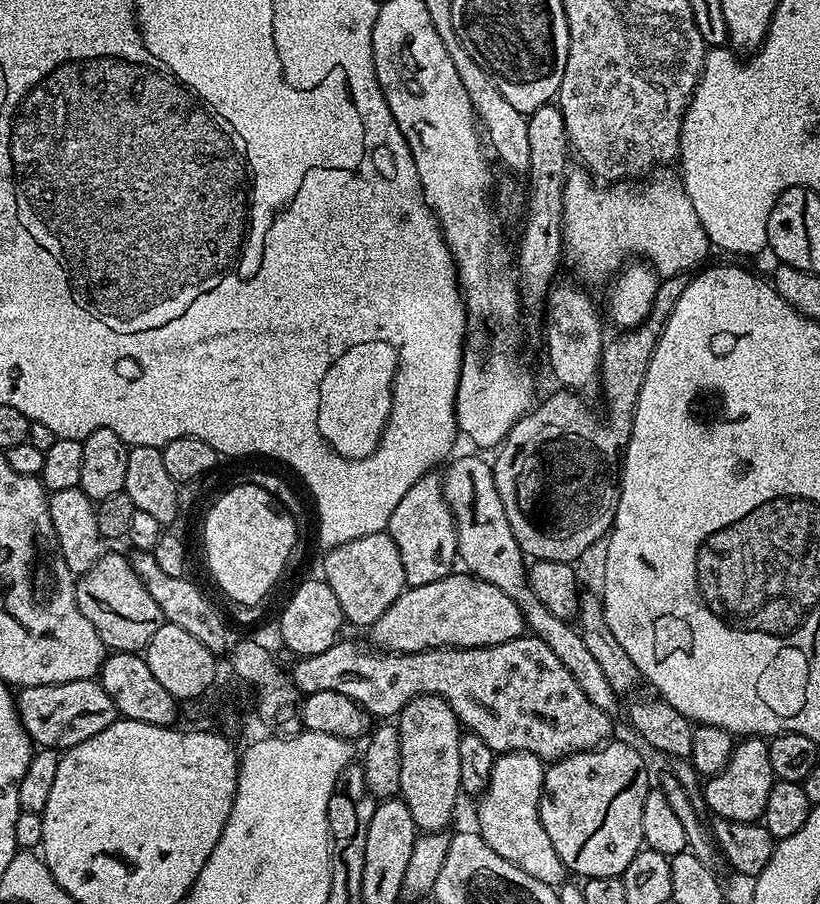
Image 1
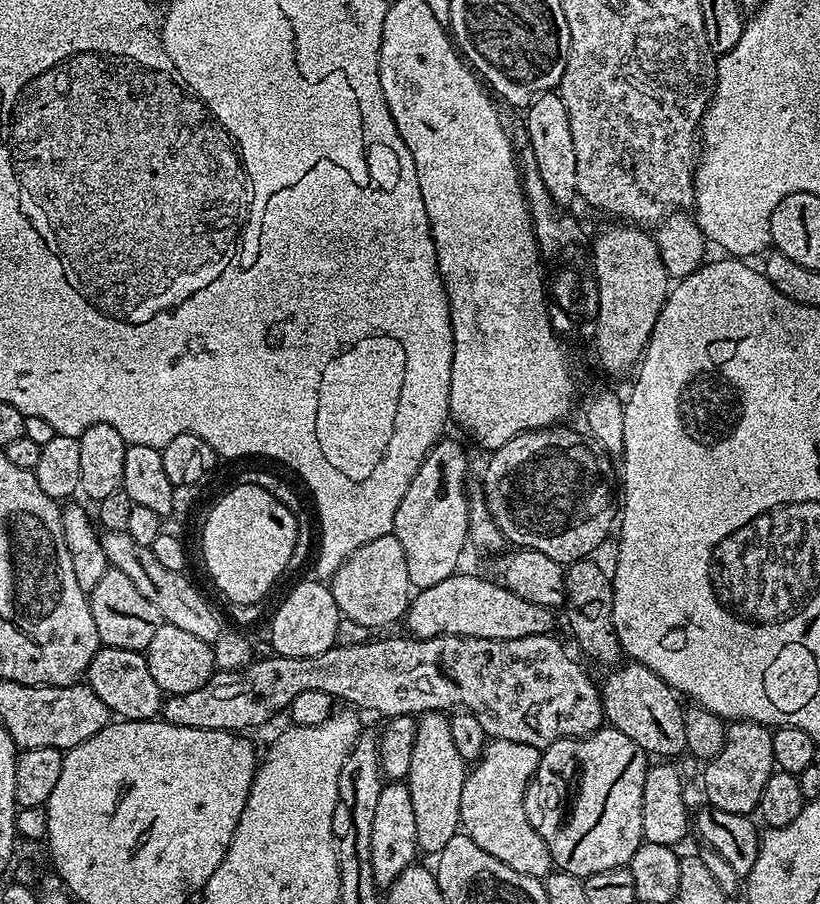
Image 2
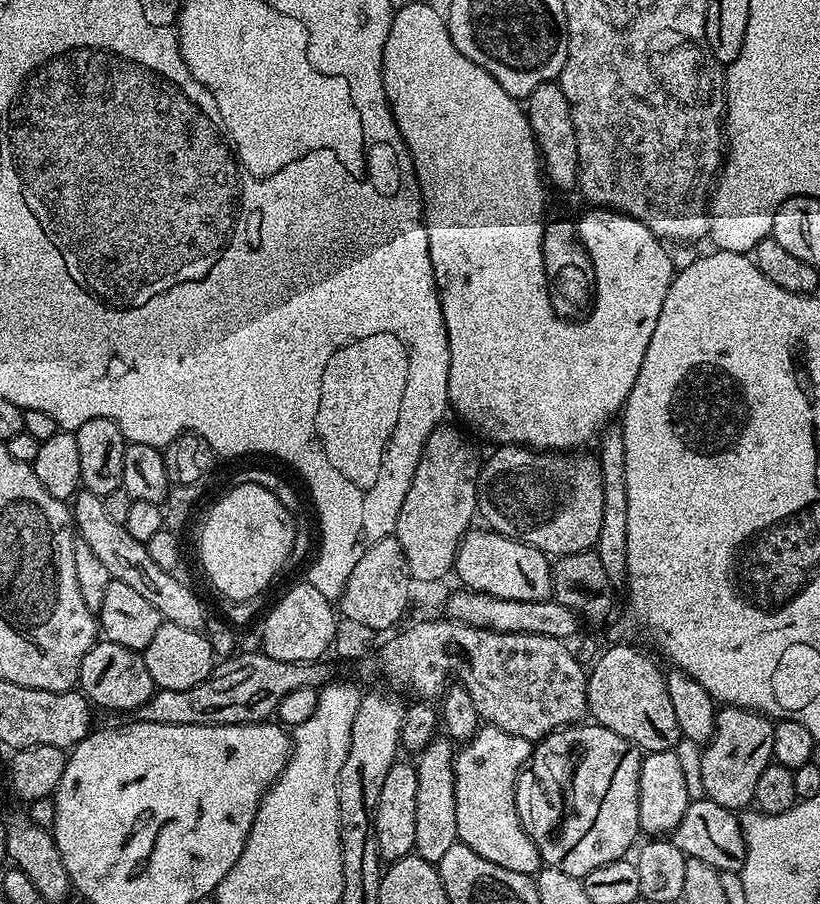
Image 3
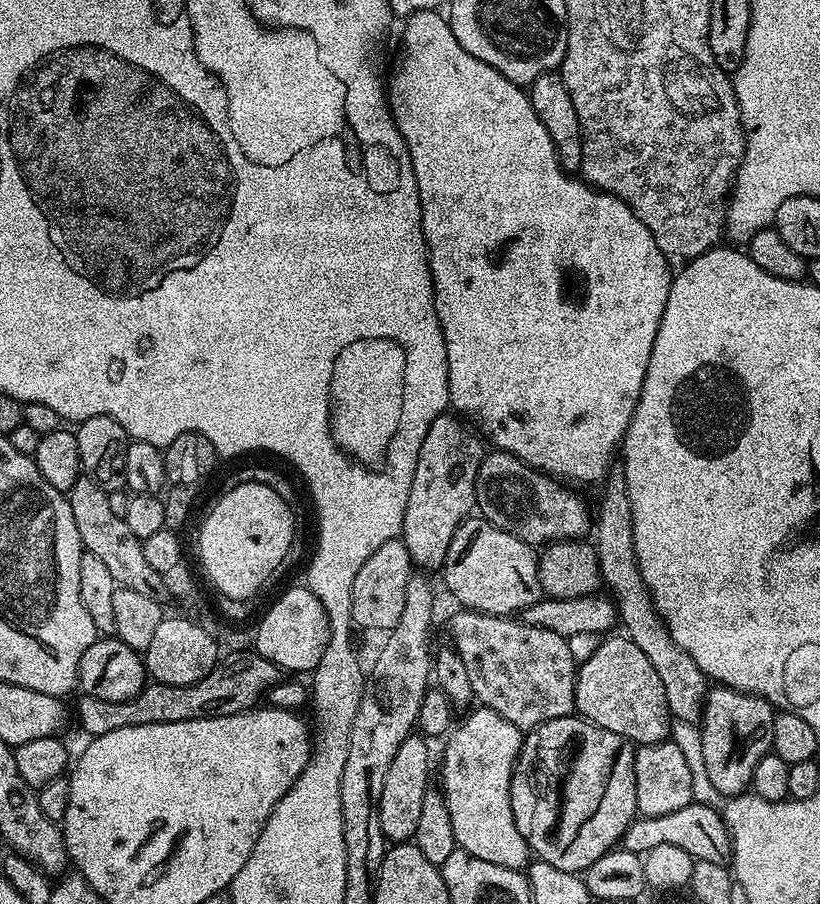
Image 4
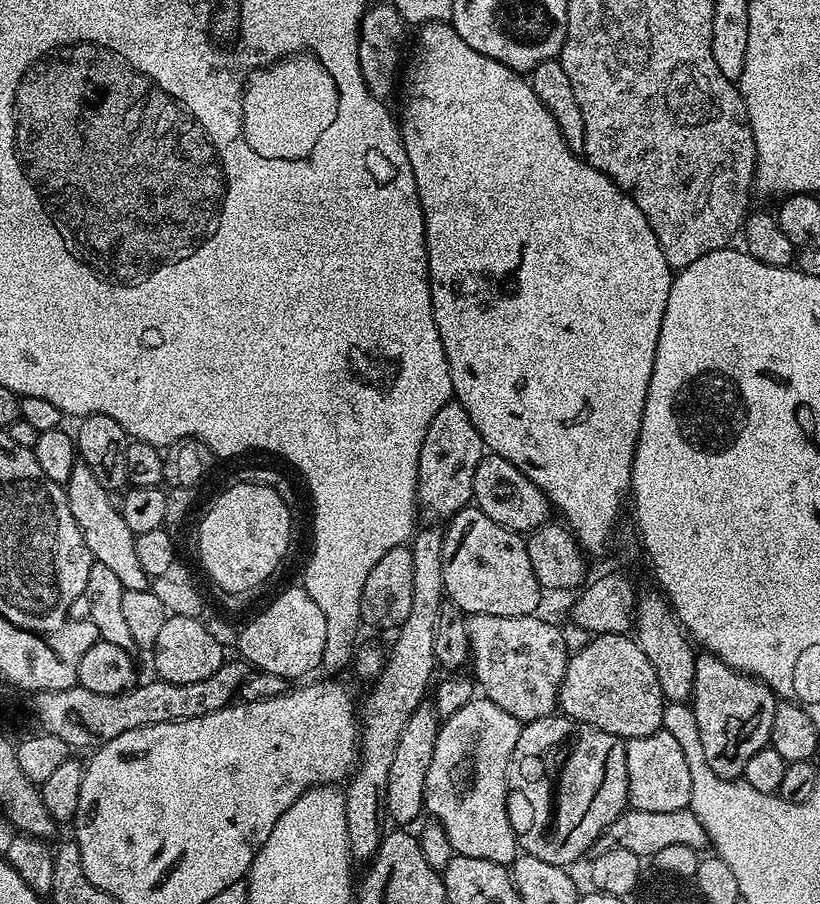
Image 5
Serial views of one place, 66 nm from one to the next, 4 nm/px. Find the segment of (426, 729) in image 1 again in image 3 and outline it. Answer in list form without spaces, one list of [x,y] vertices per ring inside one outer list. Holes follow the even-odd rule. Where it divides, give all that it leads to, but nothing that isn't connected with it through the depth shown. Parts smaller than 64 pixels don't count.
[[[435,738],[415,757],[418,774],[418,807],[414,821],[415,855],[439,865],[450,846],[458,843],[458,814],[454,806],[454,744],[447,738]]]

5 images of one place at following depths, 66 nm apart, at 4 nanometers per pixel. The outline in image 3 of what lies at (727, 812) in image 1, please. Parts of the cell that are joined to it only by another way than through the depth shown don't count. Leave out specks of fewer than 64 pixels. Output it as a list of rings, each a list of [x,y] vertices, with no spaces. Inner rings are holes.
[[[724,706],[717,711],[712,741],[703,745],[702,786],[707,799],[733,810],[744,810],[754,801],[754,786],[768,764],[773,763],[774,724],[769,717],[748,708]]]

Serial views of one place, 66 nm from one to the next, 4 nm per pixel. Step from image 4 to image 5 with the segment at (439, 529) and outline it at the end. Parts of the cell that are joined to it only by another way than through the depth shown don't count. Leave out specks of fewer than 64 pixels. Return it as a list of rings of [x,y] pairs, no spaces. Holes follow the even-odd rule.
[[[456,399],[448,401],[430,421],[426,438],[422,438],[422,454],[418,454],[418,482],[416,499],[419,507],[432,516],[450,518],[458,510],[473,503],[474,470],[486,455],[484,440],[478,434],[470,414]]]

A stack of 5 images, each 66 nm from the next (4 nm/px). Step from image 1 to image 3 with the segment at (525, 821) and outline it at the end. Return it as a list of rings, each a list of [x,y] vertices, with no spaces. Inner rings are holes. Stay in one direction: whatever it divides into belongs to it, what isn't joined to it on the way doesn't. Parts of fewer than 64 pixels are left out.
[[[482,726],[464,748],[454,756],[454,806],[458,814],[459,843],[470,846],[474,854],[494,862],[506,870],[514,870],[523,876],[535,877],[542,867],[540,852],[534,846],[530,834],[520,824],[520,815],[516,812],[516,783],[524,765],[532,757],[533,741],[518,738],[518,734],[506,734],[506,730]]]

